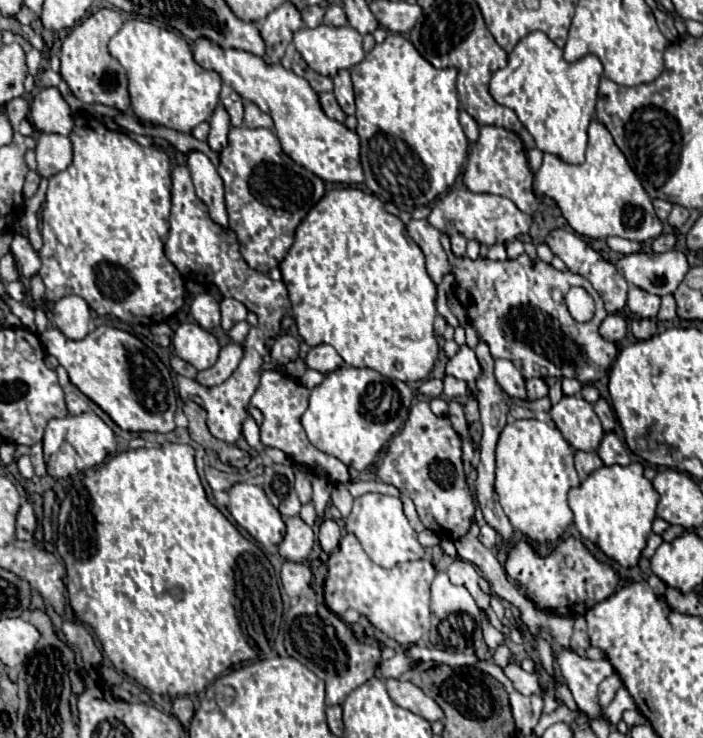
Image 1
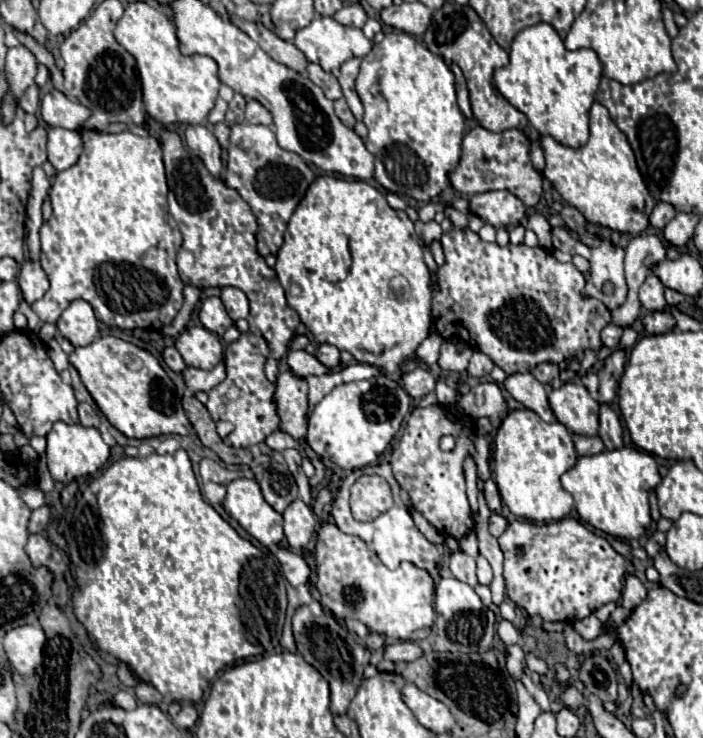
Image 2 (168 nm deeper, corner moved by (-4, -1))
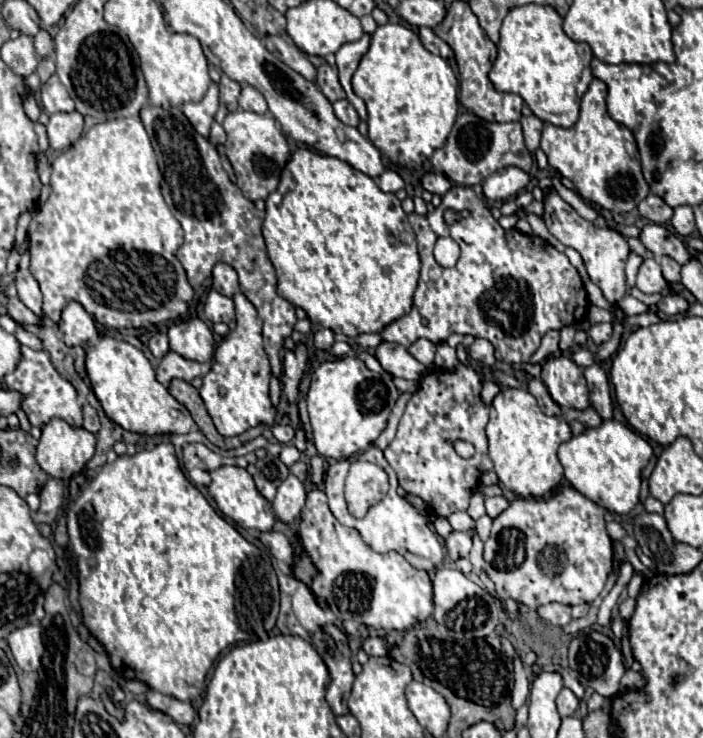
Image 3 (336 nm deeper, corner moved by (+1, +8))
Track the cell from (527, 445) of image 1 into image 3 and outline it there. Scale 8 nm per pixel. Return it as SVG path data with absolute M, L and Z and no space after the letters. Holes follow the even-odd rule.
M521 388L501 390L493 404L487 424L489 456L493 470L507 490L519 498L547 498L551 496L561 480L563 466L557 460L557 448L571 440L571 428L561 416L545 416L537 406L537 400Z

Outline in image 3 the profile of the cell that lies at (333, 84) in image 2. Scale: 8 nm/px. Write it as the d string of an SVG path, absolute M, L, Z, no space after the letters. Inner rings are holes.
M323 64L317 68L317 80L315 84L321 88L321 92L331 100L341 100L345 98L345 90L341 88L339 84L339 78L337 78L337 68L335 66L329 66L329 64Z

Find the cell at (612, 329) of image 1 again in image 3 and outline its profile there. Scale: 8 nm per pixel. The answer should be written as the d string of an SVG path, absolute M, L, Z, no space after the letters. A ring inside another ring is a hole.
M595 324L595 326L591 326L589 336L591 336L591 340L597 346L603 344L603 342L607 342L611 338L611 324Z

